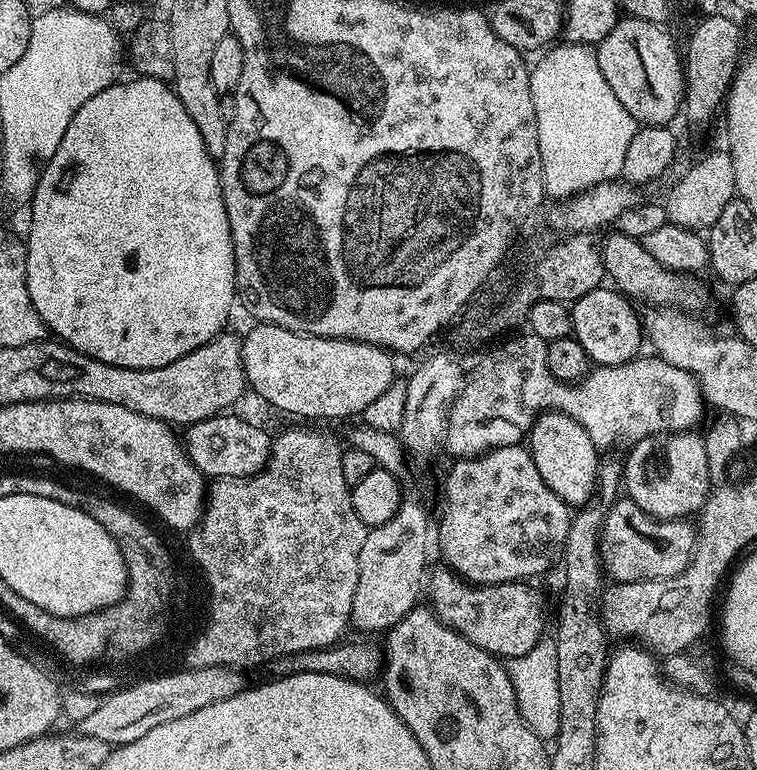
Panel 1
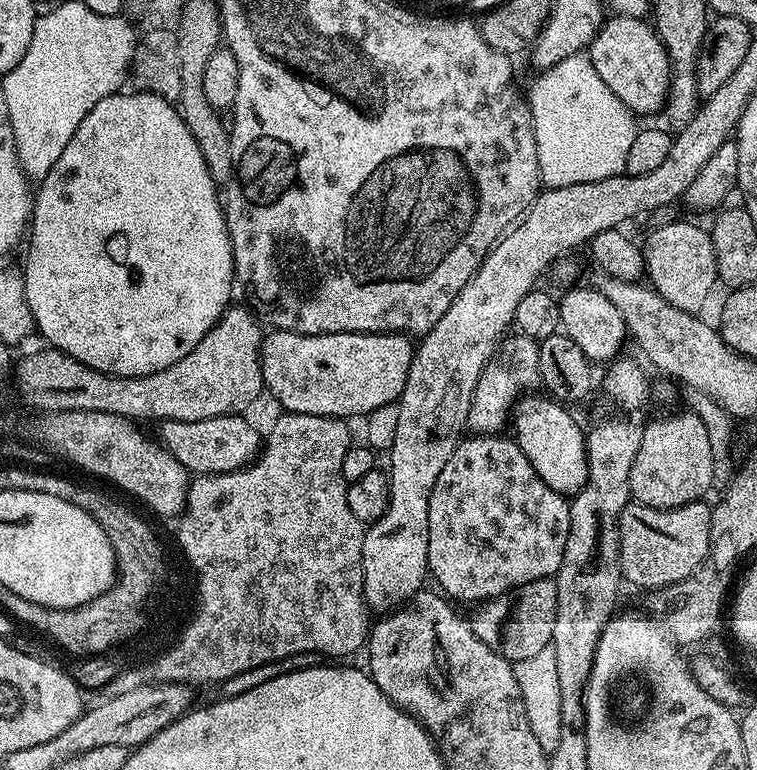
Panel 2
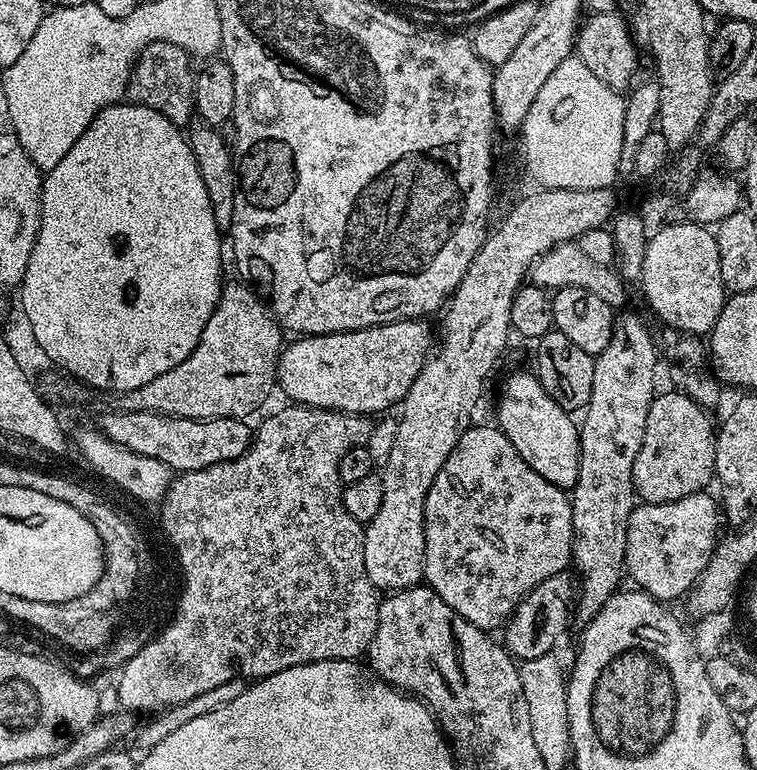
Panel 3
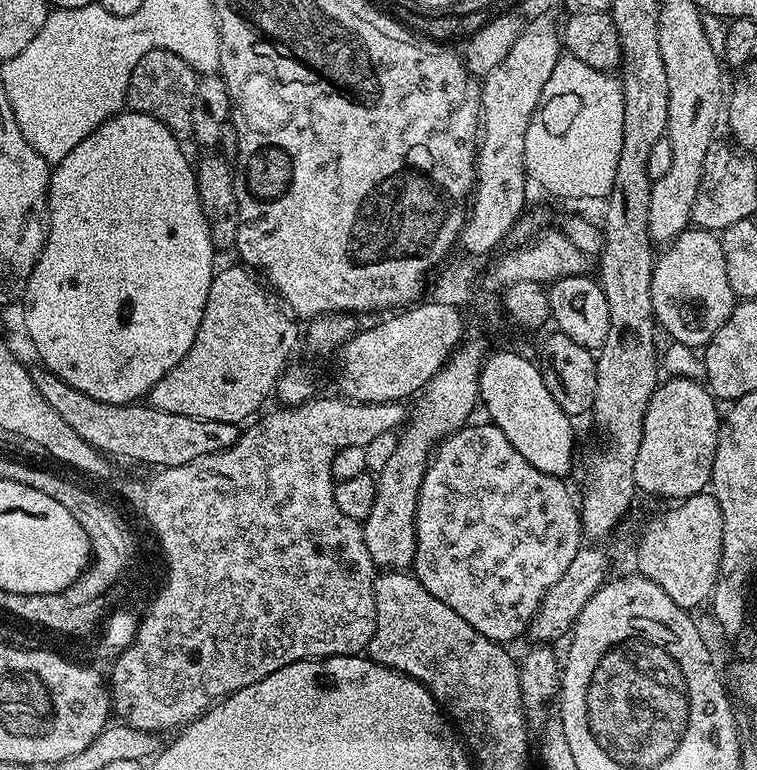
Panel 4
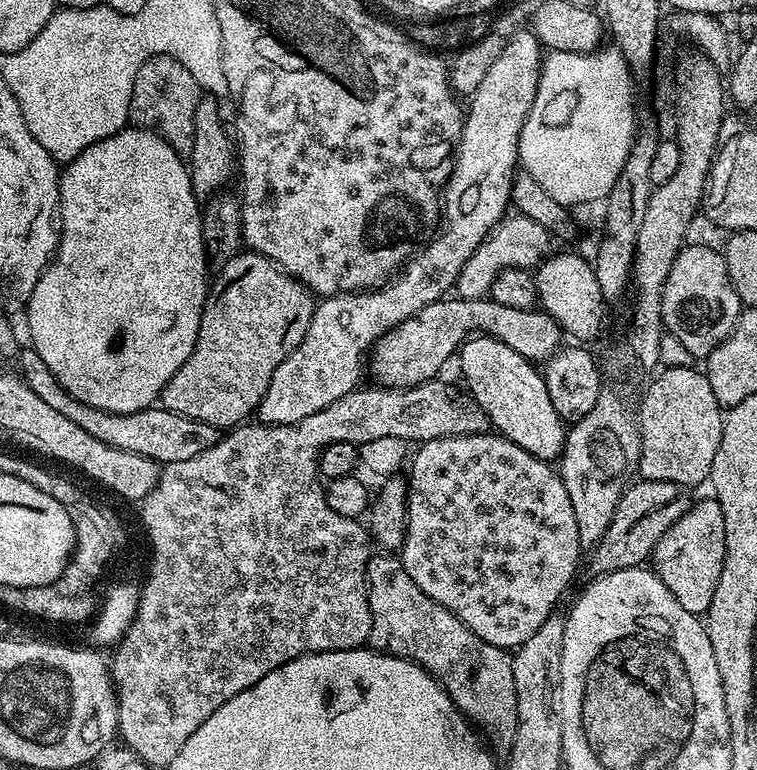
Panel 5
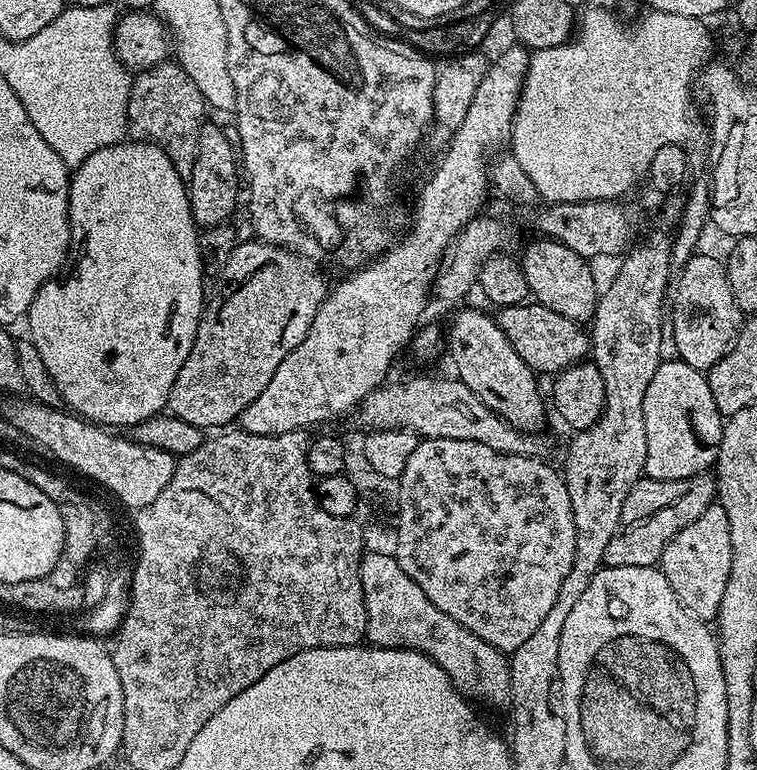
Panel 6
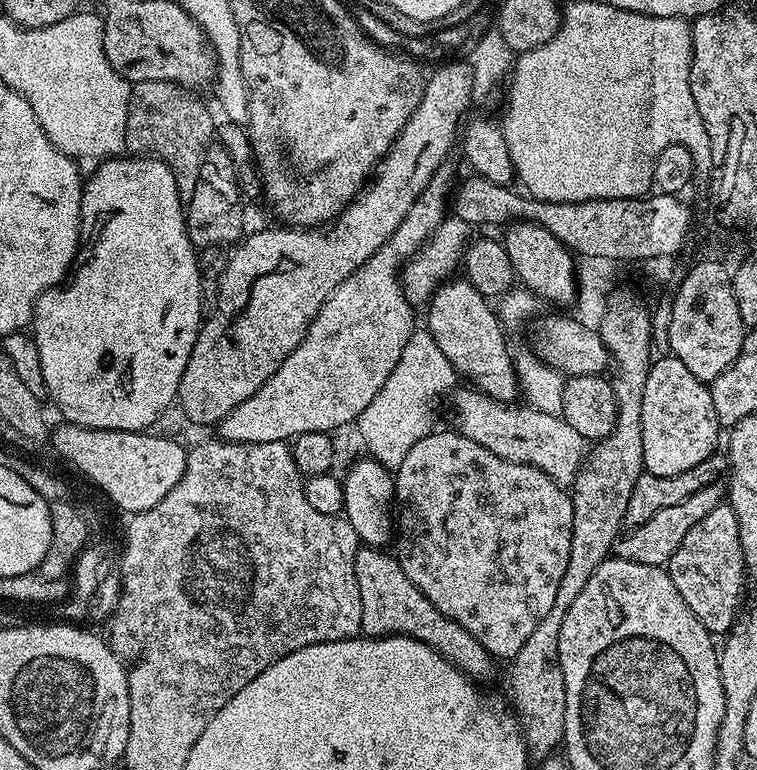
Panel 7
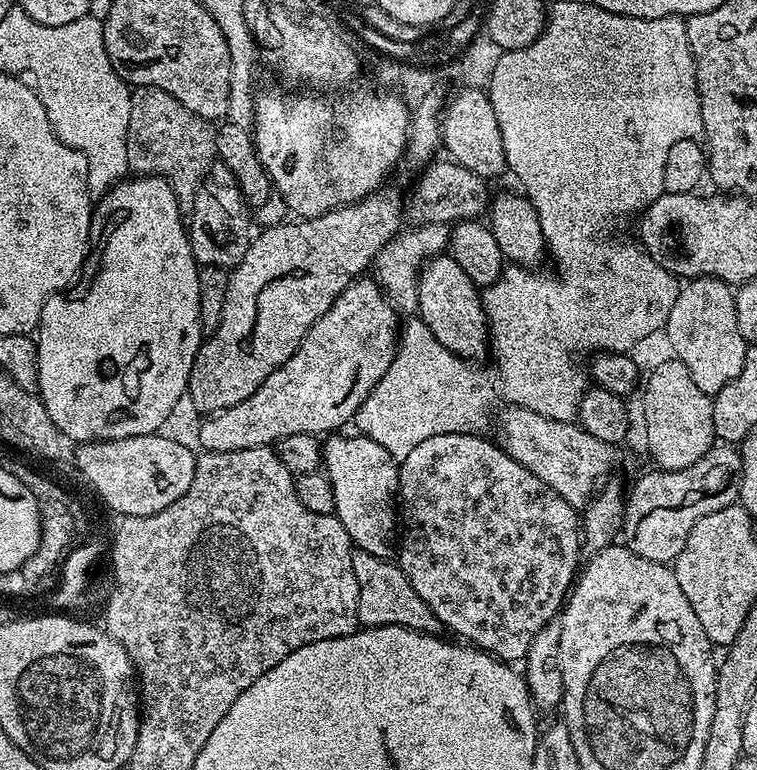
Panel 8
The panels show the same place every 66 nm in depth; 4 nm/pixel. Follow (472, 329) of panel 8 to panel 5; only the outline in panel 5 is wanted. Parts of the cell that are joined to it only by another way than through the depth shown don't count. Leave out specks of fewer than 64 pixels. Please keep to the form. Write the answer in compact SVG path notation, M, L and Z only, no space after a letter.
M473 334L464 341L458 353L459 360L460 372L464 375L465 382L468 383L467 391L488 415L489 425L499 435L522 446L522 450L534 454L538 459L555 461L564 449L566 424L561 420L558 410L554 410L554 402L550 402L550 394L546 390L546 382L541 369L533 361L522 358L522 354L510 350L510 346L506 346L506 342L483 334Z

